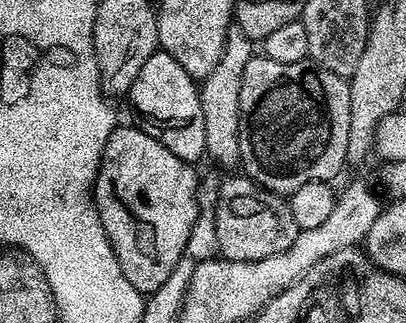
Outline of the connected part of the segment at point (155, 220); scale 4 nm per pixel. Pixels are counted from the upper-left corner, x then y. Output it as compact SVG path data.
M117 126L110 134L100 155L100 172L96 175L94 199L102 226L112 243L114 254L122 266L122 274L141 294L151 294L170 278L174 266L184 255L184 247L190 238L190 230L198 211L198 175L191 163L178 154L166 150L158 138L150 138L143 127Z

